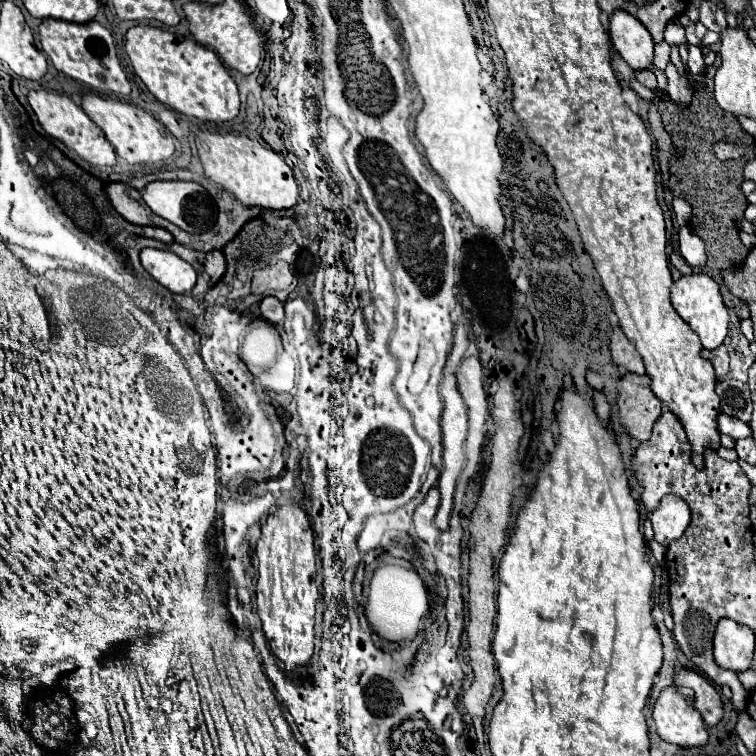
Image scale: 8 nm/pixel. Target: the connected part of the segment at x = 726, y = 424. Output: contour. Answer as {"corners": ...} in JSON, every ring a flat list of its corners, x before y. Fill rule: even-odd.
{"corners":[[724,413,718,415,718,429,720,433,726,433,734,439,742,439,742,437,750,437,752,435,752,429,748,423,736,419,736,417,728,417]]}

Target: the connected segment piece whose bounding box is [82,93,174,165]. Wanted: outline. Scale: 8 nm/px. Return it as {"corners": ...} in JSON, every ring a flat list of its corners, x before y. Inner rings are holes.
{"corners":[[90,93,82,99,82,109,104,131,104,135,112,143,116,155,126,159,130,165,156,163,156,161,164,161,164,159,172,157,174,137,170,135,170,131,160,121,156,121,144,109,130,105,126,101,100,97,100,95,94,95,94,93]]}

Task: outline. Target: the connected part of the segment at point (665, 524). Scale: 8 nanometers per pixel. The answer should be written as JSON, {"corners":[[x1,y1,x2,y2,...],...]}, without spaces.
{"corners":[[664,497,660,507,650,515,654,527,654,541,660,545,670,545,676,537,682,537,690,523,690,509,680,497]]}

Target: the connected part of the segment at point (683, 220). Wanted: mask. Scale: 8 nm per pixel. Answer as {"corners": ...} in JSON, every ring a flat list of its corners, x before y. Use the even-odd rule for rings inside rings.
{"corners":[[674,199,672,201,672,211,674,211,674,217,680,225,686,225,688,219,690,219,690,205,684,201,684,199]]}

